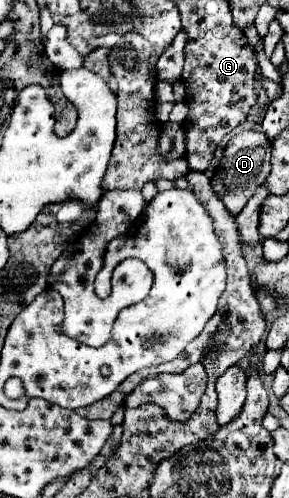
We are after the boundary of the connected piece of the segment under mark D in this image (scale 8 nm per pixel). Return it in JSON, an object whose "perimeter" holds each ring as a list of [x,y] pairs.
{"perimeter":[[[242,131],[228,141],[210,185],[232,217],[242,211],[246,201],[256,193],[256,187],[266,181],[266,175],[270,173],[270,151],[272,147],[266,135],[260,131]]]}

